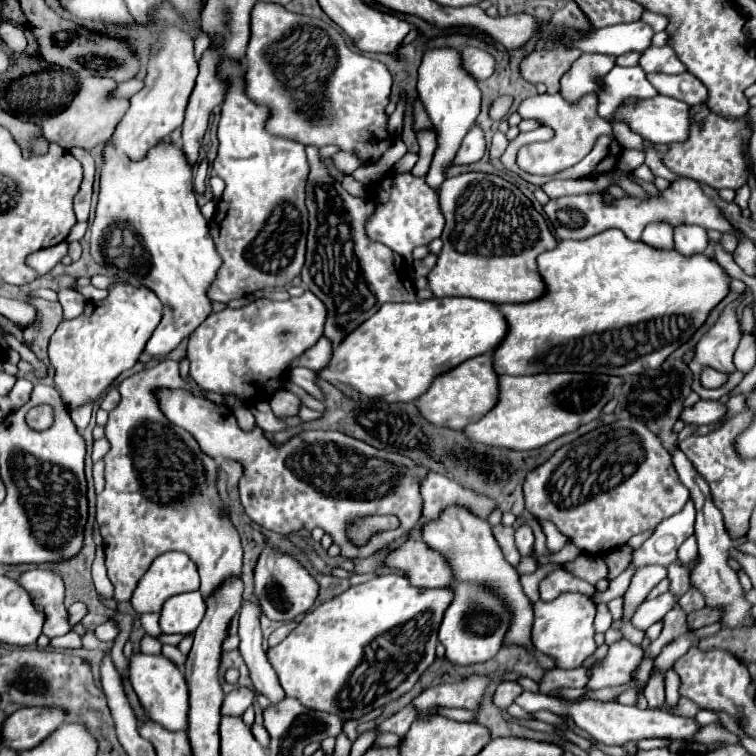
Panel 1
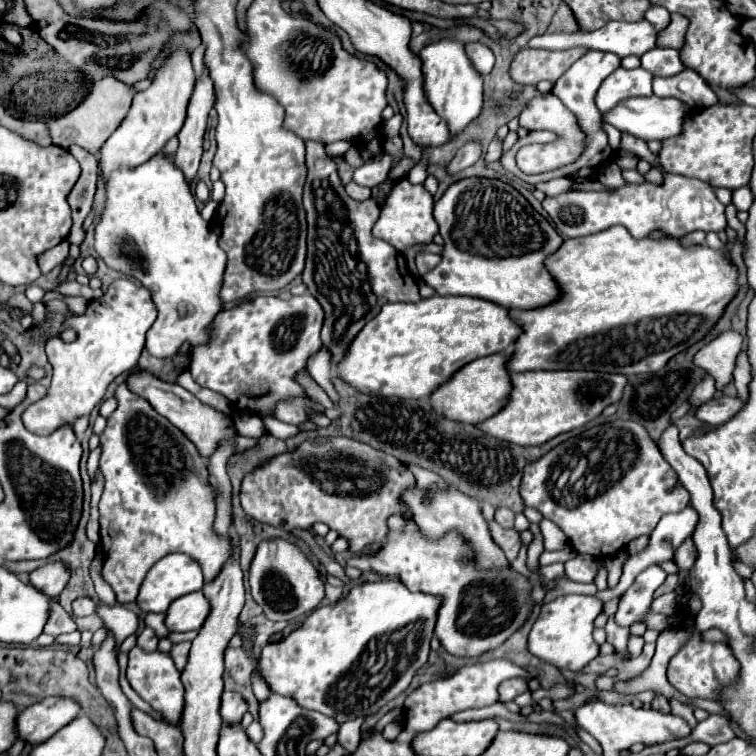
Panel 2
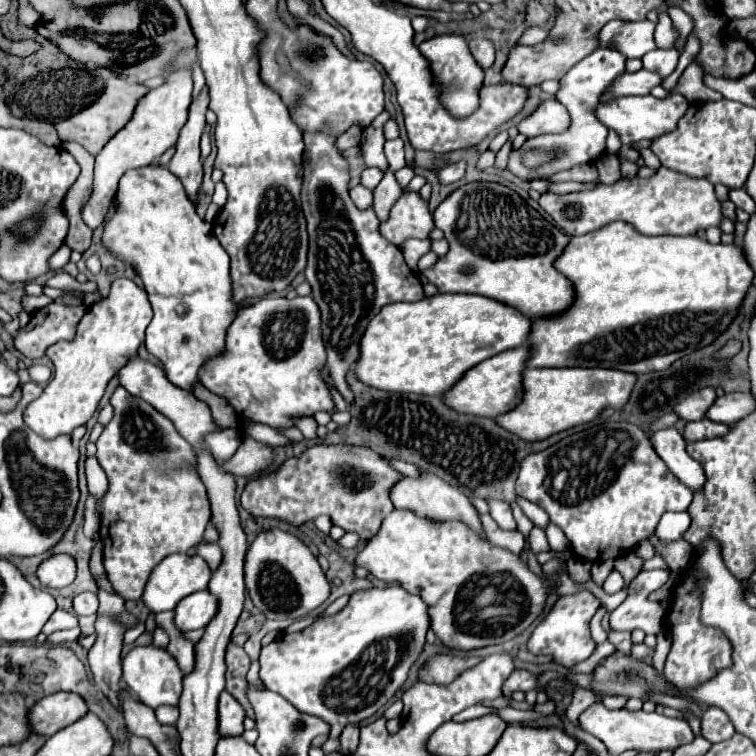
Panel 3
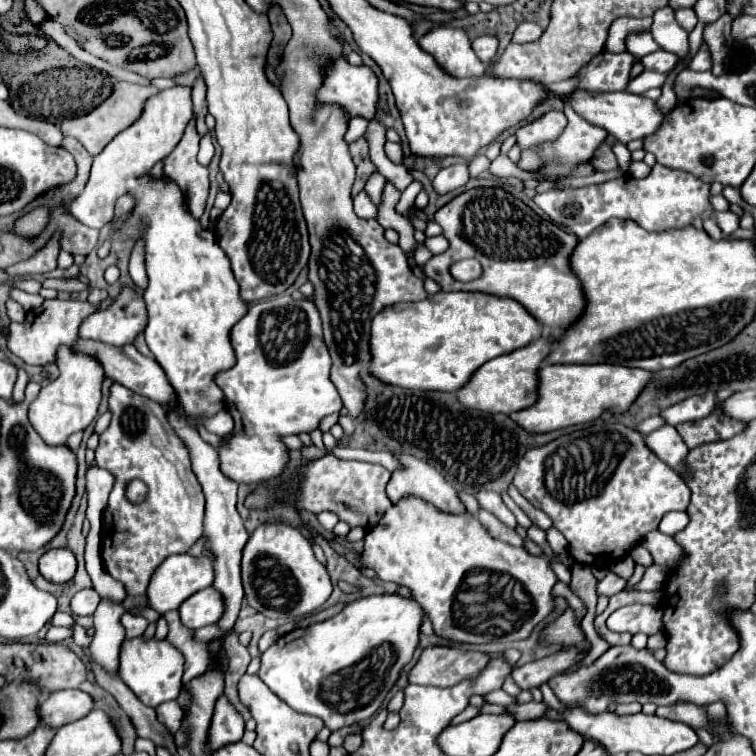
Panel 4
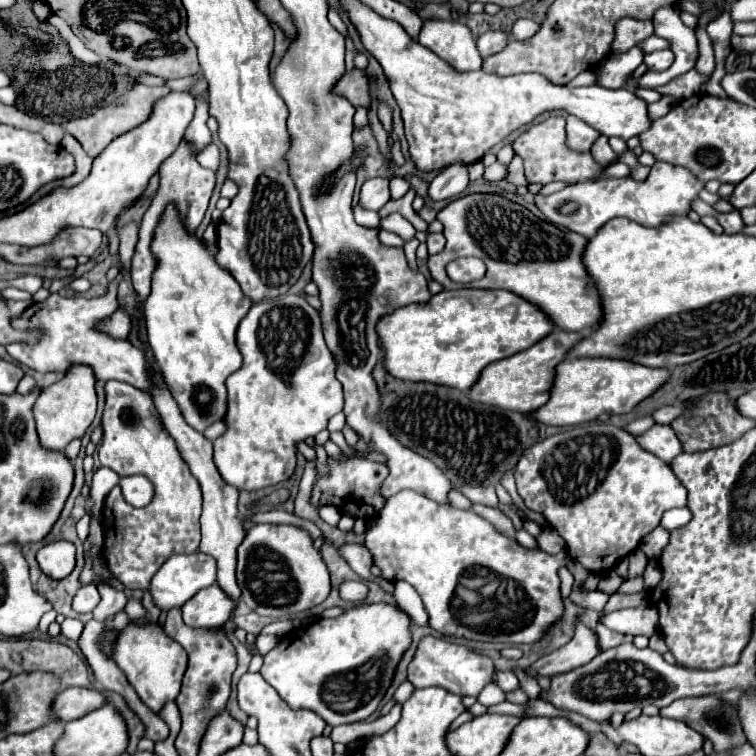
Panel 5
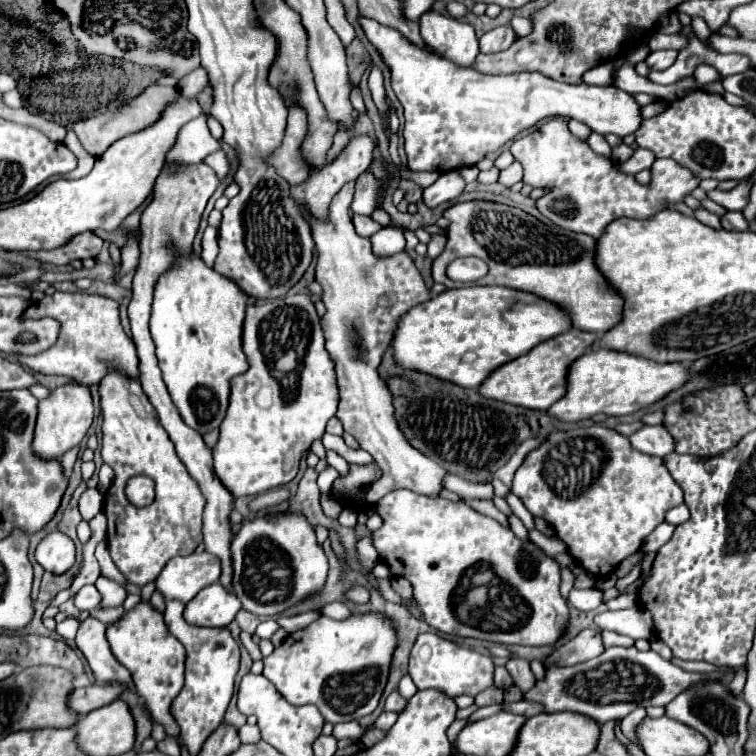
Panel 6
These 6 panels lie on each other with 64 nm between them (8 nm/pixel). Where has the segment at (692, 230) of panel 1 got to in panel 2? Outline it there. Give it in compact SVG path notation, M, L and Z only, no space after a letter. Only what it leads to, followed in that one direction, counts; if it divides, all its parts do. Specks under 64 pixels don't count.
M694 230L694 232L688 232L688 234L684 234L684 236L678 238L678 242L680 242L682 246L704 244L704 240L706 240L706 232L702 232L702 230Z

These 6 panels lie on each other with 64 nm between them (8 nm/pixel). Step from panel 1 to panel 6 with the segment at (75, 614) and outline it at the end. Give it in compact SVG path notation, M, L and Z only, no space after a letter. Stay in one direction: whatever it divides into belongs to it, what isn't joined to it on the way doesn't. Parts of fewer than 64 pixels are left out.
M90 584L90 586L84 586L84 588L78 590L78 594L74 598L74 604L76 604L78 610L92 610L100 604L100 600L102 600L100 592L96 590L94 584Z

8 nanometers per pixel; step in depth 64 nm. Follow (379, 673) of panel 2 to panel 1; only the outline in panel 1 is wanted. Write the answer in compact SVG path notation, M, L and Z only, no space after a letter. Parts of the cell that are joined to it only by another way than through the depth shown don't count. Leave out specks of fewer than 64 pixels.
M404 574L378 576L348 588L340 596L308 612L284 642L268 648L268 660L278 672L286 696L298 698L304 706L314 710L332 712L344 718L360 718L406 694L434 662L438 628L452 598L454 592L450 586L418 588L412 586Z

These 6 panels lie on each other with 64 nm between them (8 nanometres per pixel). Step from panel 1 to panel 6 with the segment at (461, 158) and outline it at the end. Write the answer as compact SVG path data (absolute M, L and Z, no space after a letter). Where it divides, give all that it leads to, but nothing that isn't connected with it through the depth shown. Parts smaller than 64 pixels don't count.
M448 170L444 174L440 174L440 178L428 186L424 190L424 202L434 208L442 202L448 202L448 200L454 200L456 196L460 196L464 192L464 178L460 176L460 170Z

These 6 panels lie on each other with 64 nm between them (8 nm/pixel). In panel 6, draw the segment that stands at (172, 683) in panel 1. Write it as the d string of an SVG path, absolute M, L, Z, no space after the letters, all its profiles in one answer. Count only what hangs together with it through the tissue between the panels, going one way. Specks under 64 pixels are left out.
M140 602L134 610L126 612L116 624L108 626L106 638L110 642L114 658L130 670L136 692L144 698L152 718L160 722L168 734L176 736L178 724L172 720L170 704L184 684L184 646L168 632L162 614L150 604Z

